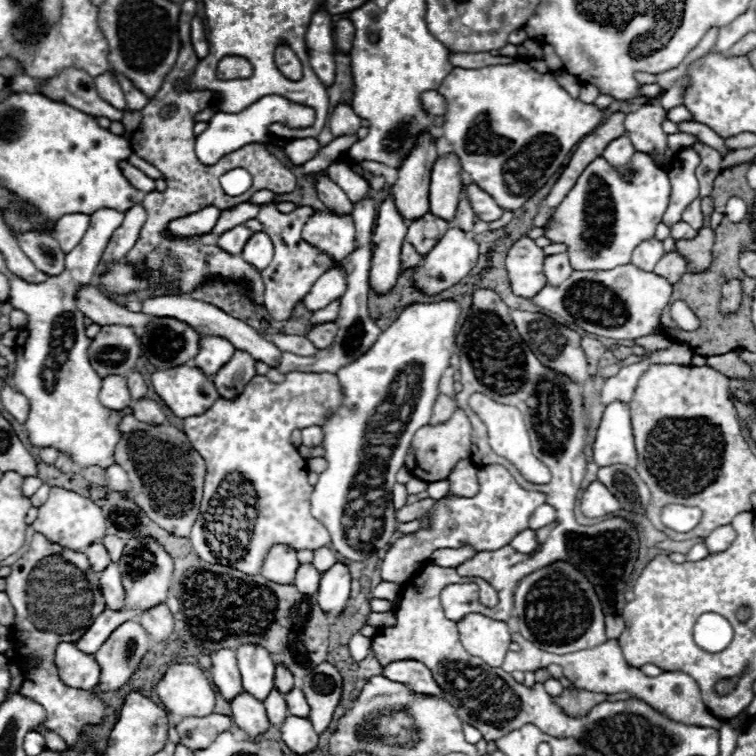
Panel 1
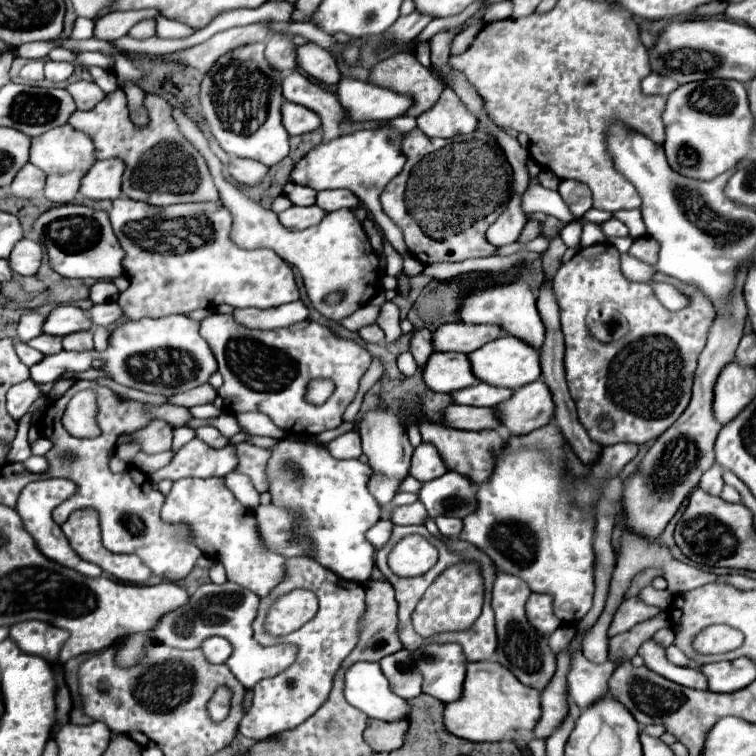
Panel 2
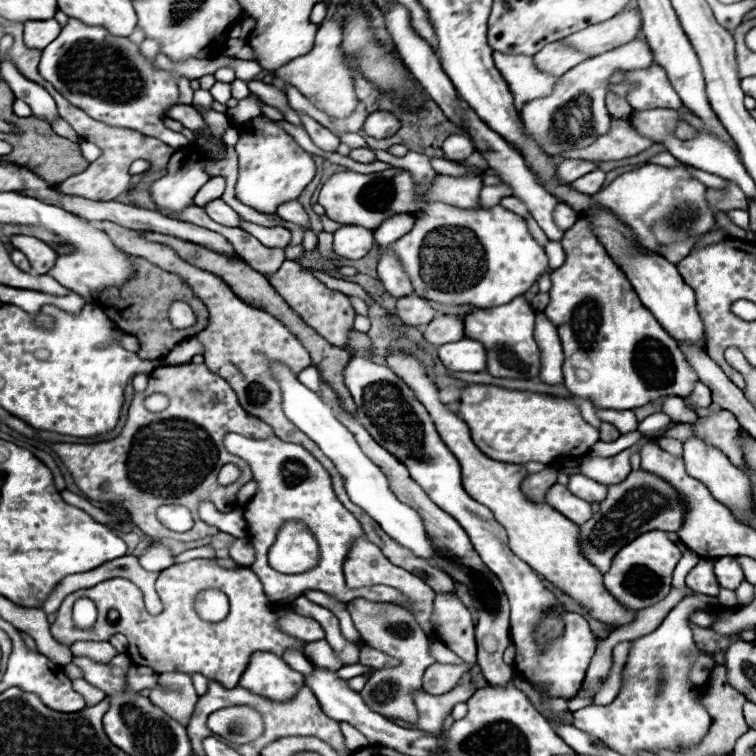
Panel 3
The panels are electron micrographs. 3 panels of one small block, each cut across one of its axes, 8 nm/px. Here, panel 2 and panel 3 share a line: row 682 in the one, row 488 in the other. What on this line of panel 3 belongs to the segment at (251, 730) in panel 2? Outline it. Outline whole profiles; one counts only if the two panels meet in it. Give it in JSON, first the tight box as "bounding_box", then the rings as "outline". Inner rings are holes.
{"bounding_box":[224,432,404,602],"outline":[[[232,432],[224,436],[224,446],[230,454],[236,454],[250,464],[254,472],[254,480],[258,484],[256,496],[246,504],[244,518],[248,522],[248,536],[254,540],[254,548],[256,548],[256,562],[252,564],[252,570],[262,580],[266,596],[272,602],[290,602],[298,598],[302,590],[306,588],[326,592],[328,596],[340,602],[350,602],[354,598],[366,598],[372,602],[396,602],[396,600],[402,602],[404,600],[404,596],[398,594],[398,590],[388,588],[388,586],[376,586],[370,590],[346,588],[342,564],[350,548],[350,542],[354,538],[364,538],[364,534],[362,534],[358,520],[336,498],[332,490],[330,474],[310,452],[306,452],[298,444],[282,442],[278,438],[250,440],[240,434],[232,434]],[[290,520],[306,522],[306,526],[314,534],[318,548],[320,548],[318,564],[302,574],[280,574],[268,566],[270,540],[276,538],[278,530]]]}

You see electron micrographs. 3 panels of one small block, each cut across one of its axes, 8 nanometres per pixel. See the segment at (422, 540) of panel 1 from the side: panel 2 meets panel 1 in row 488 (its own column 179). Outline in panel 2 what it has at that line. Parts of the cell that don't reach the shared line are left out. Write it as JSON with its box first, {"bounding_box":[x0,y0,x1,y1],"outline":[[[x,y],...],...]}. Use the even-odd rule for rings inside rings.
{"bounding_box":[162,478,286,598],"outline":[[[182,478],[174,482],[162,506],[162,520],[168,524],[184,524],[202,554],[224,564],[230,582],[252,590],[260,598],[268,596],[286,576],[286,558],[268,550],[258,534],[254,510],[244,508],[234,498],[224,478]]]}

